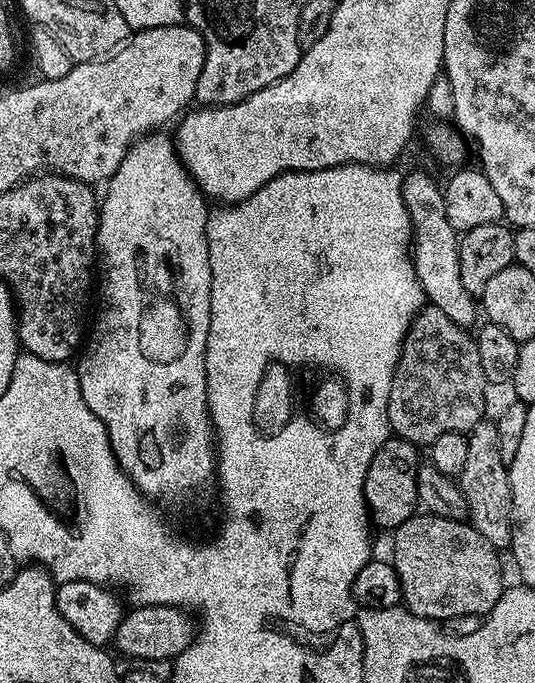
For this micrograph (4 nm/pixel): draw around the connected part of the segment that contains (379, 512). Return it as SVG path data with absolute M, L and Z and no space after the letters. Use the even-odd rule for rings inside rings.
M390 438L374 454L370 470L366 470L364 500L368 504L371 523L380 528L395 530L418 512L418 482L416 475L422 463L417 445L408 440Z

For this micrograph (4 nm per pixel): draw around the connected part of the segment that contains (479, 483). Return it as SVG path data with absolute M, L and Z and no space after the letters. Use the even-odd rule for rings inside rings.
M485 418L476 423L467 437L466 466L458 477L458 483L468 503L470 523L482 538L486 538L486 542L498 550L507 549L512 543L511 490L508 465L502 462L498 430L491 419Z

